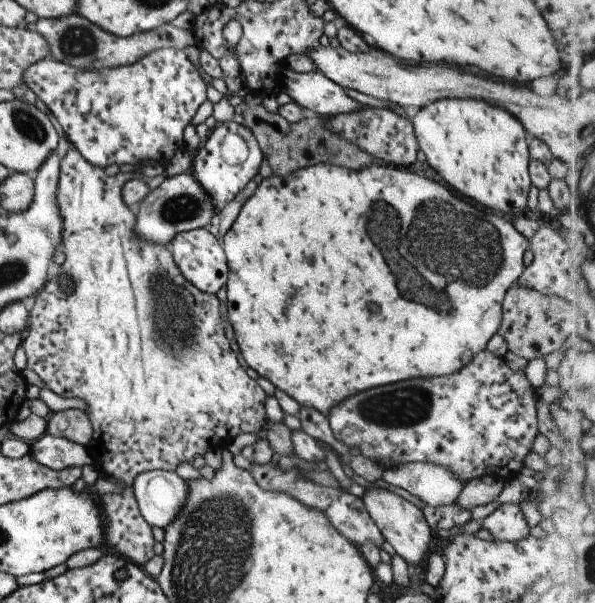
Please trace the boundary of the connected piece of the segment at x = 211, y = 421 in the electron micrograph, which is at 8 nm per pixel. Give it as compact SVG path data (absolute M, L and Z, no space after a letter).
M67 150L59 162L58 181L55 191L55 202L61 219L60 243L65 259L60 266L55 266L49 274L45 284L33 295L33 307L29 310L28 321L25 328L21 346L26 354L26 368L33 371L38 380L52 393L64 399L81 398L86 402L86 415L89 417L92 433L89 442L84 446L87 454L93 459L92 465L105 478L122 480L127 488L119 494L105 493L101 495L99 508L104 526L104 544L113 548L118 556L123 556L139 567L142 567L153 555L153 537L151 526L147 524L139 512L136 500L132 493L133 479L142 472L161 469L174 471L179 462L185 460L192 462L195 454L204 455L206 450L223 450L237 436L237 434L261 435L265 426L264 400L266 395L251 379L245 370L239 366L235 354L229 347L229 341L223 333L222 317L219 315L219 304L215 293L204 293L195 288L177 268L170 250L165 245L151 243L145 239L138 239L131 228L135 224L135 211L132 211L120 197L122 185L133 179L131 172L117 173L107 176L103 169L95 168L87 160L77 154L77 150Z

